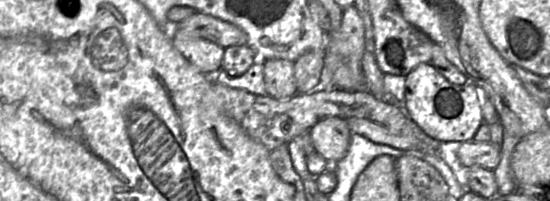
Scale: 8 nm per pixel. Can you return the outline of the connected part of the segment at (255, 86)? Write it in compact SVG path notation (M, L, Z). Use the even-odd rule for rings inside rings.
M255 55L254 64L241 76L231 76L223 68L213 75L213 81L228 87L244 89L257 95L267 95L264 83L264 62Z

